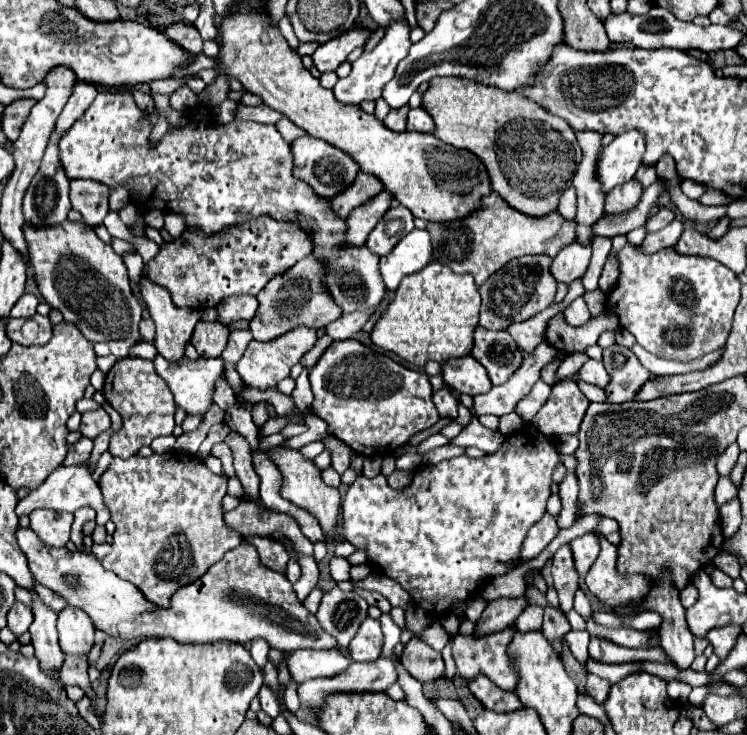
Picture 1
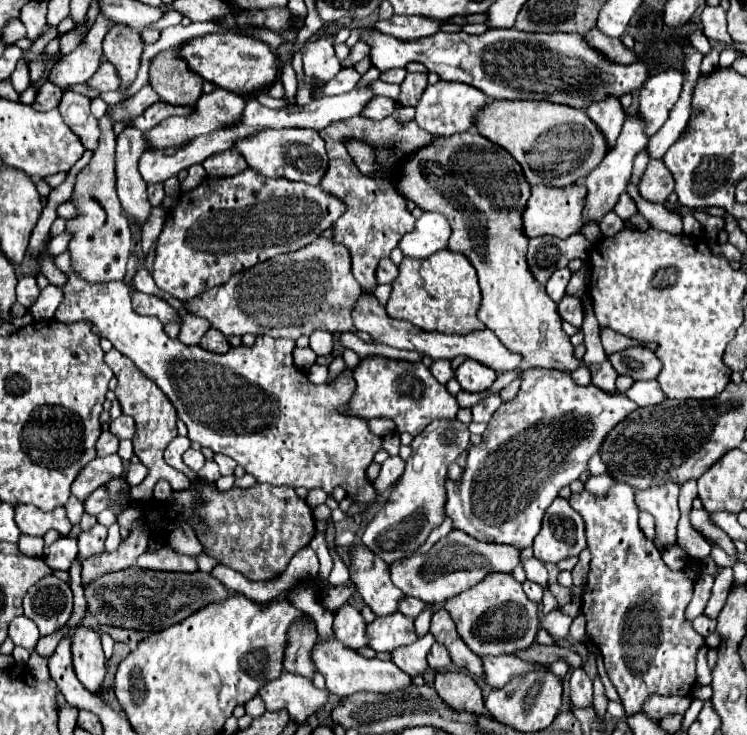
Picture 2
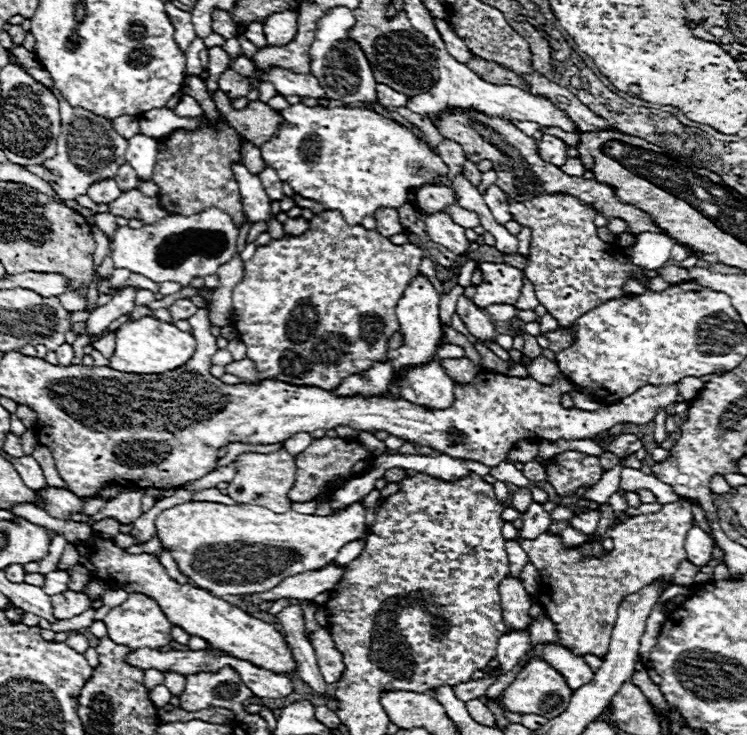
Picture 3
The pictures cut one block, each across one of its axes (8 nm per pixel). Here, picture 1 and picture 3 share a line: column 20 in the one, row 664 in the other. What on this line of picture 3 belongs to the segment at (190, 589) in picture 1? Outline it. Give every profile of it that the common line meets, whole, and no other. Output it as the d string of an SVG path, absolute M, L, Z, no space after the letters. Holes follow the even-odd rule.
M534 658L526 664L526 668L516 676L516 680L502 692L502 696L496 700L502 708L518 714L540 714L544 718L554 718L556 714L562 714L568 708L568 702L572 698L572 690L566 684L566 678L554 670L546 660Z

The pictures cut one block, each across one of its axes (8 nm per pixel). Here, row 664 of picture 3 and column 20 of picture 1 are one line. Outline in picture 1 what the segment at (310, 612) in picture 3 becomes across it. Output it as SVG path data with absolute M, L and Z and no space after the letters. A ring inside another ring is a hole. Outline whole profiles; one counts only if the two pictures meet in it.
M34 314L32 318L8 318L6 336L22 346L42 346L52 336L52 324L40 314Z

